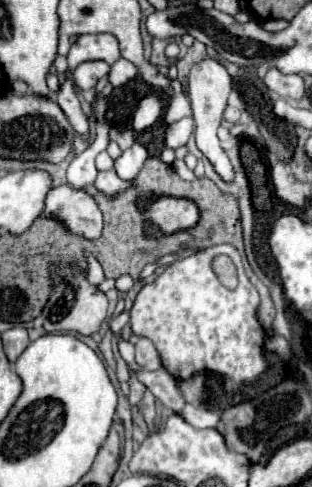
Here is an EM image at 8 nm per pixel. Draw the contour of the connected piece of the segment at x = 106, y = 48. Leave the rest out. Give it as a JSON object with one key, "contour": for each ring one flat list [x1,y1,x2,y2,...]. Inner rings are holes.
{"contour":[[84,34,68,52,68,70,72,72,78,64,88,60,104,60,114,64,120,58,118,40,112,34]]}

